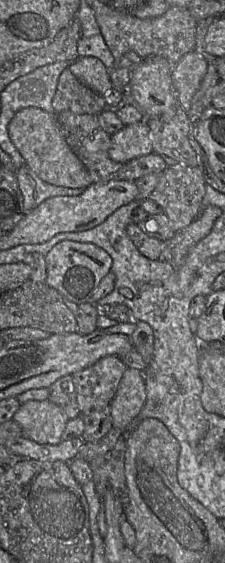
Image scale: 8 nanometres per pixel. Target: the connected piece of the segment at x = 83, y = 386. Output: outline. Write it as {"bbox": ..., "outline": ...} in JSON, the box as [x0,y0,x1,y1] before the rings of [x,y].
{"bbox":[73,355,127,416],"outline":[[[109,355],[73,374],[81,416],[110,407],[127,368],[122,357]]]}

